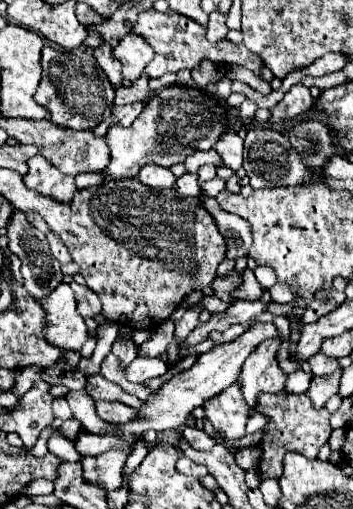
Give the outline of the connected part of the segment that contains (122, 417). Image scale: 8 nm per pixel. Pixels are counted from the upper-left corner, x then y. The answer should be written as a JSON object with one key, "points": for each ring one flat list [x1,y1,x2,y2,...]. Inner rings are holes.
{"points":[[96,401,96,413,102,421,108,421,108,423,128,423,130,419,136,419,134,409,118,401,116,403]]}

